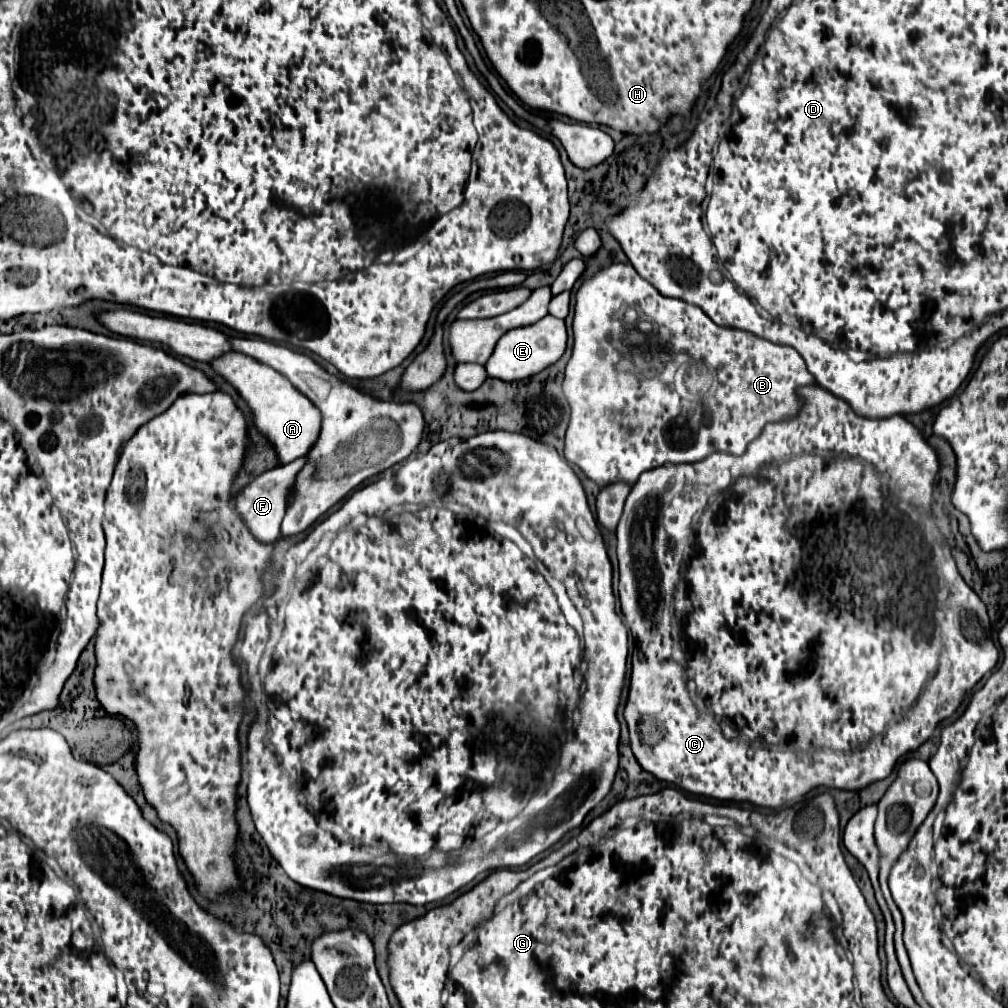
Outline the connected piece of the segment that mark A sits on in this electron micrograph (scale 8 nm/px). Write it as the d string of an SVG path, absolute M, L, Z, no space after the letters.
M237 351L215 359L211 365L247 401L255 415L255 427L275 445L281 463L291 463L293 459L309 453L321 431L321 411L309 399L305 399L305 395L299 393L285 375L279 375L273 367Z

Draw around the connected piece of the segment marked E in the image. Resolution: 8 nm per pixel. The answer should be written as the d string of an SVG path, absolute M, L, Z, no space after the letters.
M547 315L543 319L539 319L533 325L527 327L517 327L513 331L507 331L493 355L489 357L489 361L485 363L485 369L489 373L489 377L501 379L501 381L519 381L519 379L527 379L539 371L543 371L545 367L553 365L555 361L561 359L561 355L567 349L567 329L565 329L565 321L563 319L555 319L553 315Z

